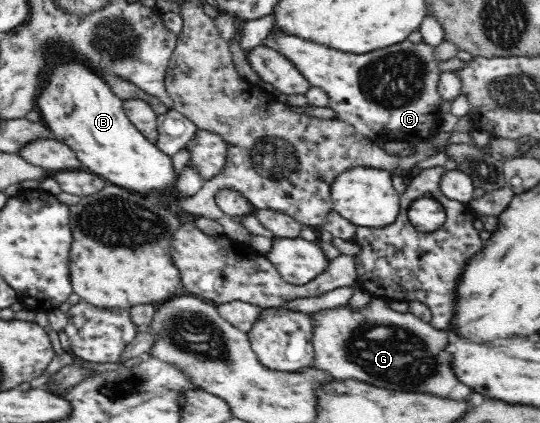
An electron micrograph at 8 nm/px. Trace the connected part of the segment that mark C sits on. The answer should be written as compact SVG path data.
M274 28L263 42L265 47L291 60L309 85L325 91L335 117L350 123L361 135L369 138L389 135L394 141L405 140L411 145L435 135L441 96L437 91L439 61L434 57L433 47L423 42L413 45L402 41L385 49L347 54Z

